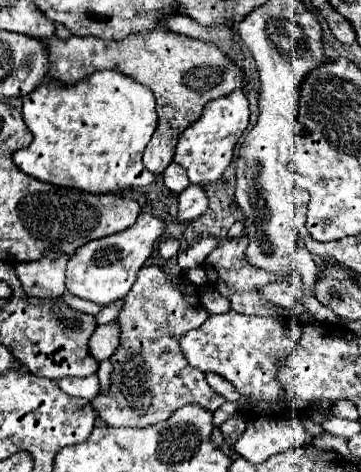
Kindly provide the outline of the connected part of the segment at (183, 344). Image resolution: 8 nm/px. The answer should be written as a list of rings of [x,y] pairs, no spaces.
[[[230,310],[226,314],[210,314],[198,330],[190,330],[180,340],[180,348],[194,368],[224,376],[244,396],[274,402],[282,396],[282,386],[276,380],[276,362],[292,354],[298,338],[300,326],[296,320],[246,316]]]

